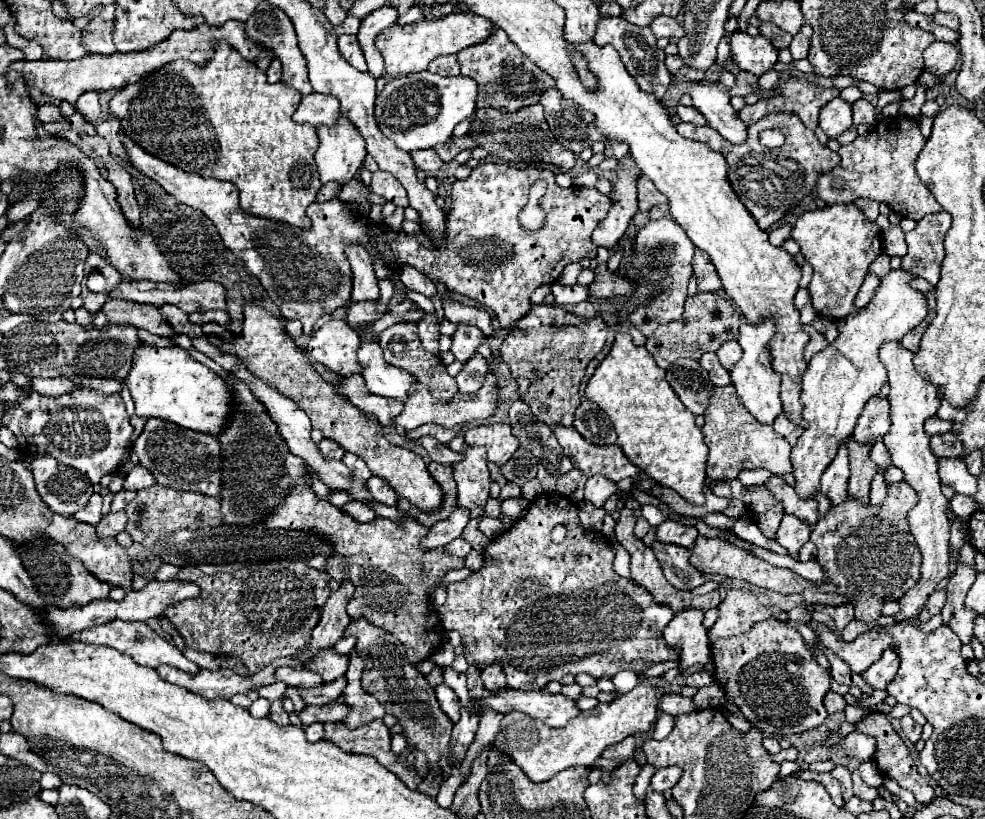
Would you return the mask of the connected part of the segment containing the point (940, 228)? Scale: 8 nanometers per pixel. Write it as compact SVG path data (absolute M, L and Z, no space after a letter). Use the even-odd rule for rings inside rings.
M948 212L928 214L922 220L918 220L916 228L906 232L908 254L902 258L904 270L912 272L912 276L926 278L932 286L936 286L940 262L944 258L944 236L948 228Z

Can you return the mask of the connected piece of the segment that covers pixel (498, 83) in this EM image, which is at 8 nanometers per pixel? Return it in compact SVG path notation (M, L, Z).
M492 28L492 36L488 36L484 42L478 42L458 52L458 64L464 76L470 76L478 82L476 108L496 108L504 112L516 112L522 106L536 104L542 92L556 86L556 80L546 72L542 72L528 56L524 56L500 28Z

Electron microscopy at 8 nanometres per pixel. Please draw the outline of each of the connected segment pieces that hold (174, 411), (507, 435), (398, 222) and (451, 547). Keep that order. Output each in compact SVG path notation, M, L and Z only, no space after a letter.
M146 342L136 346L124 384L134 398L136 414L144 418L164 418L178 426L216 436L216 428L228 416L228 386L224 380L180 346L160 348Z
M480 424L464 434L466 444L482 444L488 452L488 460L502 466L518 448L518 440L512 436L510 424Z
M397 207L396 211L388 218L384 219L384 223L392 230L401 230L402 222L404 220L404 208Z
M460 536L448 544L448 552L456 554L456 556L460 556L460 558L464 558L470 550L472 550L472 546L470 546L464 538L460 538Z

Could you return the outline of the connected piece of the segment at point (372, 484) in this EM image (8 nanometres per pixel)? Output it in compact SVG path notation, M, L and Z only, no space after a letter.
M370 476L370 478L366 480L366 486L368 486L368 492L370 492L370 496L372 496L374 500L384 502L384 504L388 504L388 506L396 506L396 504L398 504L398 496L396 496L396 492L388 486L386 480L380 480L378 476Z

